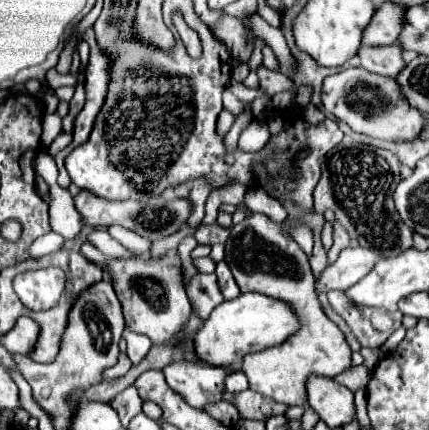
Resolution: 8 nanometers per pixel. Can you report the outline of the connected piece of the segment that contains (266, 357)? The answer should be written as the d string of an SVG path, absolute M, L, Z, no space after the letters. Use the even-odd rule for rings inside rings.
M251 213L231 229L225 243L225 261L241 289L241 293L263 293L267 297L287 301L299 315L299 329L281 345L251 353L243 359L243 373L249 379L249 389L271 397L285 405L307 405L305 379L311 373L335 377L353 367L351 349L339 327L323 313L317 293L315 277L307 255L299 245L281 231L281 223L263 213Z

